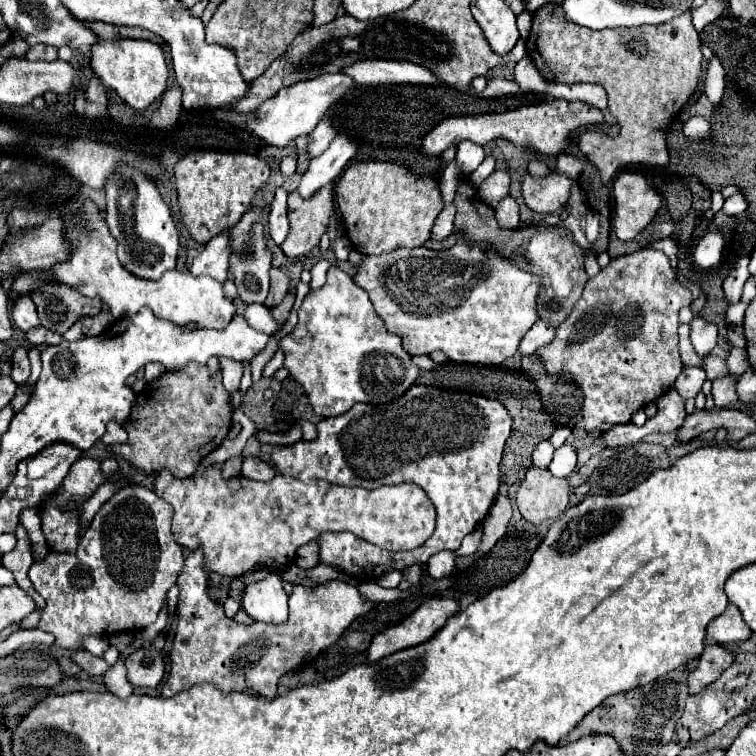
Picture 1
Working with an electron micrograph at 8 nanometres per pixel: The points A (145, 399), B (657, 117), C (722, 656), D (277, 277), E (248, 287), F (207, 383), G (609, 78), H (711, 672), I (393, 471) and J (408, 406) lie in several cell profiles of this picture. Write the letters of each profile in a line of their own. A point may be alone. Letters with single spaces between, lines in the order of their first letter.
A F
B G
C H
D
E
I J

